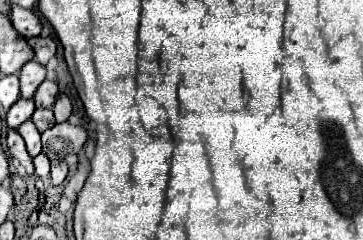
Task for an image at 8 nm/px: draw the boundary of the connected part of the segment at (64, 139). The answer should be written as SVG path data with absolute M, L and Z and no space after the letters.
M70 122L54 124L50 130L42 132L42 152L54 160L54 158L66 158L70 152L78 152L88 134L82 126L72 126Z

